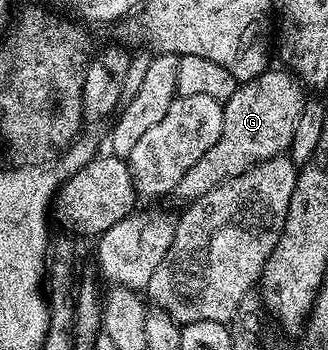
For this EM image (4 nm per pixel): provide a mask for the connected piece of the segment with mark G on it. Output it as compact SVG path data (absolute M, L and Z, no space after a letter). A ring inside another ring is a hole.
M270 67L255 79L240 82L223 103L223 131L219 139L215 139L215 147L183 175L175 190L176 196L181 196L185 203L192 203L224 181L255 168L259 162L282 156L293 142L295 123L299 123L301 92L297 78L281 67Z

